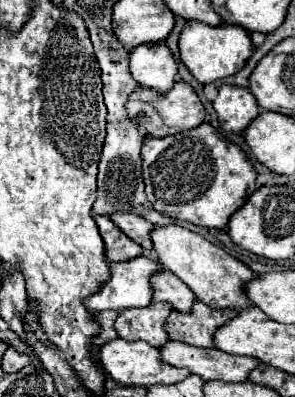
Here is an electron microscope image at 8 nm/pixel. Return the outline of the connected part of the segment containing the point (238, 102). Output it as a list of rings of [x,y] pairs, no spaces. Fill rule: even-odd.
[[[227,84],[219,88],[217,98],[213,100],[213,108],[217,112],[221,128],[235,134],[241,134],[259,114],[257,100],[247,88]]]

